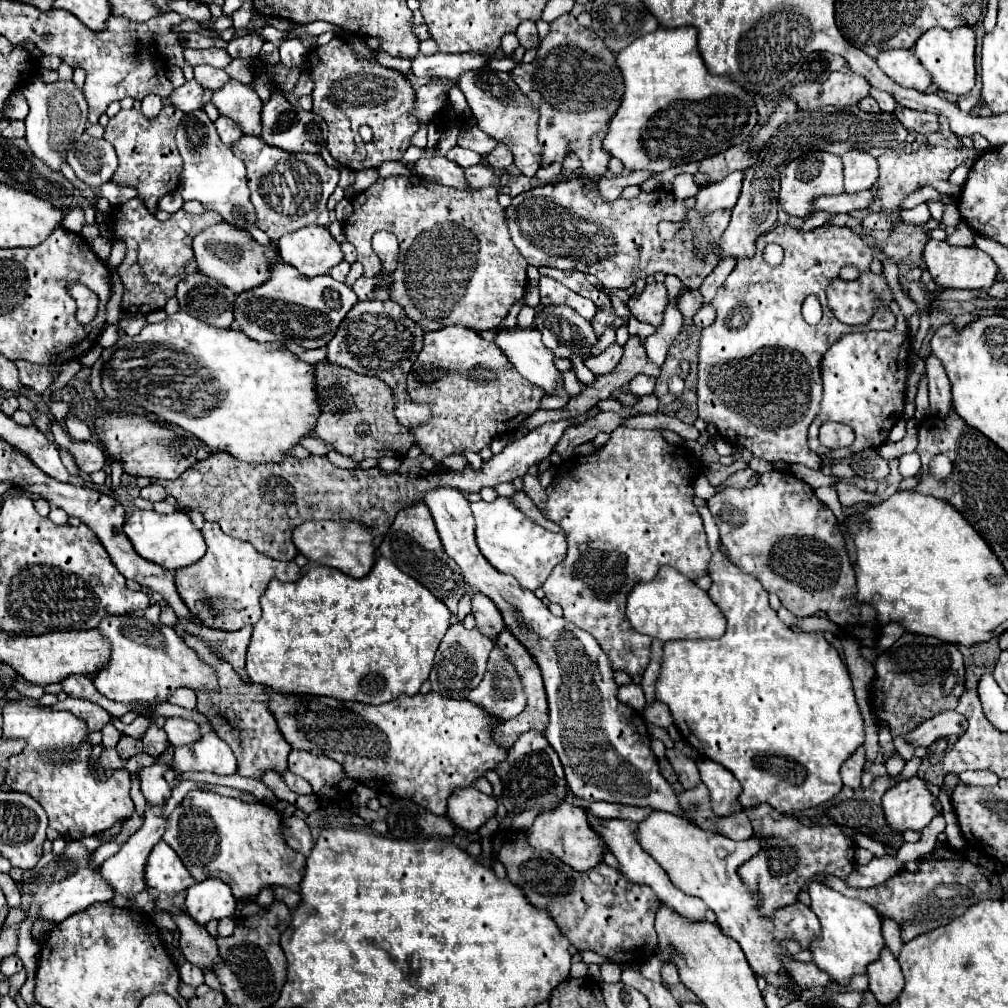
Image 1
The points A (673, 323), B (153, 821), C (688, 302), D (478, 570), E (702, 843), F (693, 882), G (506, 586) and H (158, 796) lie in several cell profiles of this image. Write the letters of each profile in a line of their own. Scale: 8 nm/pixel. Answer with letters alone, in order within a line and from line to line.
A
B
C
D G
E F
H

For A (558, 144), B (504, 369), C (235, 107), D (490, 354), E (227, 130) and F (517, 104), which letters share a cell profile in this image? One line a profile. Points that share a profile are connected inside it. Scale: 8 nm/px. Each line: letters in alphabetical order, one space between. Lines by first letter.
A
B D
C
E
F

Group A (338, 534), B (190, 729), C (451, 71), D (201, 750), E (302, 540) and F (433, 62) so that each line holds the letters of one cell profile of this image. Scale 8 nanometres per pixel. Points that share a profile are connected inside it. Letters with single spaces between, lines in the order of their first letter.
A E
B
C F
D

